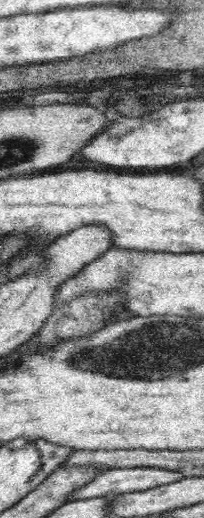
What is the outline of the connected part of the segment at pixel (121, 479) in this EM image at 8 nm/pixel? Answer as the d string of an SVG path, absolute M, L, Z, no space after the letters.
M148 466L108 469L85 487L74 492L69 499L70 501L87 500L126 492L142 492L164 484L172 484L184 477L181 472Z

